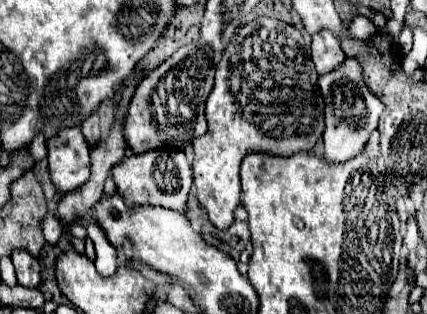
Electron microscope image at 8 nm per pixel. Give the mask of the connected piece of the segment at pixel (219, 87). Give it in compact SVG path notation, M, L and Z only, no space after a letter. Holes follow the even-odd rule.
M259 18L257 22L239 28L237 36L231 40L227 50L223 52L223 58L217 66L215 72L215 86L207 98L205 104L205 114L207 114L207 124L209 132L193 142L195 148L195 160L193 160L193 182L197 186L197 198L199 202L207 208L209 220L215 224L219 230L227 230L233 220L235 220L235 208L241 204L241 188L239 188L239 166L245 154L249 152L267 152L275 156L291 156L295 152L307 152L313 150L317 140L321 138L325 130L323 122L323 96L317 86L317 70L307 56L307 48L303 42L301 32L285 22L279 20L269 20L269 18ZM267 34L281 34L289 40L293 40L299 52L297 56L285 56L283 48L279 44L269 46L267 44ZM289 88L293 98L287 100L283 98L283 90Z

